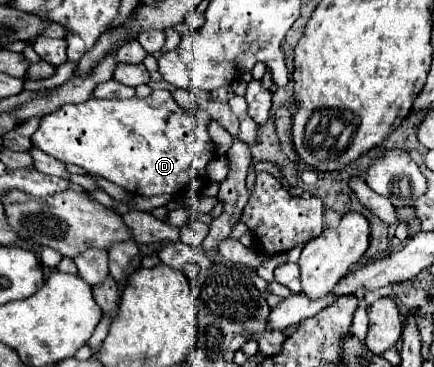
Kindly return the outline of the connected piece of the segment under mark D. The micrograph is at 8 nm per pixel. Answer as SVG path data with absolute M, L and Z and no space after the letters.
M152 90L152 94L150 94L148 98L138 98L138 96L136 96L136 98L126 98L126 100L120 100L120 98L116 98L116 100L100 100L100 98L90 96L86 102L66 104L66 106L58 108L56 112L46 114L46 116L42 118L42 122L40 122L40 128L34 132L32 142L34 142L34 146L38 146L42 152L58 158L60 162L68 162L68 164L82 166L82 168L84 168L86 172L90 172L90 174L100 174L100 176L104 176L106 180L110 180L110 182L114 182L116 186L120 186L122 190L130 192L132 196L138 196L138 194L140 194L140 196L152 198L152 196L162 196L162 194L176 194L176 192L188 188L192 182L198 182L198 180L204 182L204 180L206 180L206 164L216 156L216 146L214 146L214 142L212 142L212 138L208 136L208 130L206 130L206 126L208 126L211 119L211 116L201 108L194 110L194 114L186 114L186 112L172 100L172 94L170 94L168 90Z

